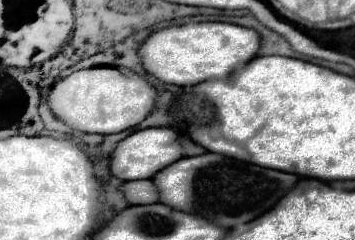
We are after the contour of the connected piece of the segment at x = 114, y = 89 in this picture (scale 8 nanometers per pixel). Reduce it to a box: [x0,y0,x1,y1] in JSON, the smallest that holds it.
[47,66,157,134]

